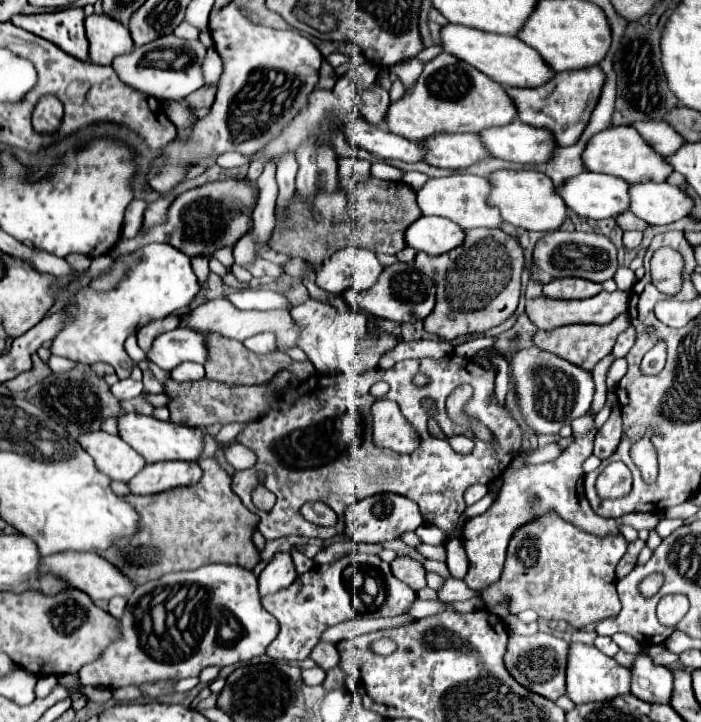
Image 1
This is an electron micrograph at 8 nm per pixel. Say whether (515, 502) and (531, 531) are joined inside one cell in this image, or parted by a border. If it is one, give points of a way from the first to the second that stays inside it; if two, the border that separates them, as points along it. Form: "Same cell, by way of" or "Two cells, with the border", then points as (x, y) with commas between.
Two cells, with the border (508, 546), (509, 539), (512, 537), (513, 531), (517, 530), (517, 527), (529, 522), (529, 519), (534, 519), (537, 515), (551, 510)

